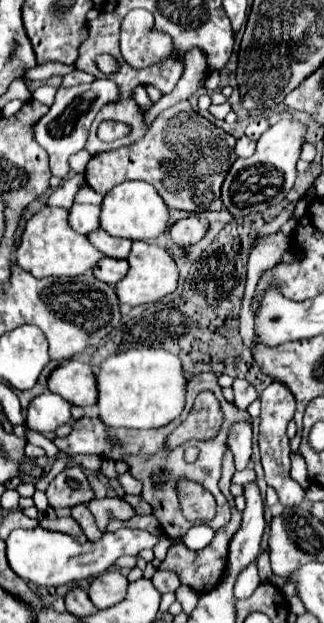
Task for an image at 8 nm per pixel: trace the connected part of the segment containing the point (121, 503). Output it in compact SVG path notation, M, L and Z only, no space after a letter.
M121 497L93 499L93 501L89 503L89 507L91 507L91 513L93 513L95 521L97 521L97 527L99 527L103 533L107 531L107 525L109 525L111 519L129 521L129 519L135 515L133 507L131 507L125 499L121 499Z

